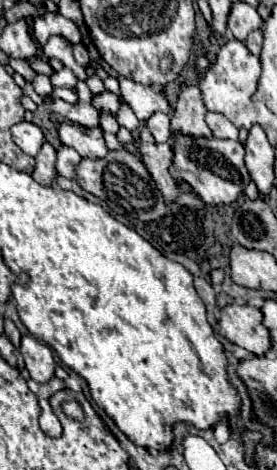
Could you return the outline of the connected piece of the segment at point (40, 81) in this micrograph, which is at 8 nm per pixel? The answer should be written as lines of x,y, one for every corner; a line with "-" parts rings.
37,74
32,82
34,90
42,97
49,96
52,93
52,84
50,77

